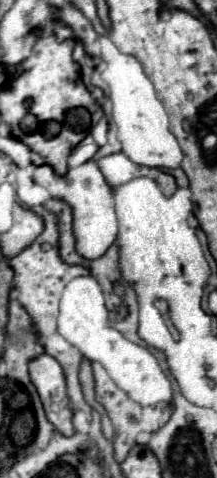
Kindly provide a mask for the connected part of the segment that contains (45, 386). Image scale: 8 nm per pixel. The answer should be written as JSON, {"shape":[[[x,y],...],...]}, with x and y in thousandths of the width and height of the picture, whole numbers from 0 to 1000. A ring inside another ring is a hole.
{"shape":[[[198,738],[134,755],[134,785],[198,839],[217,877],[244,885],[244,893],[281,910],[327,914],[346,906],[336,860],[318,856],[318,835],[300,818],[300,785],[281,764],[235,743]]]}

